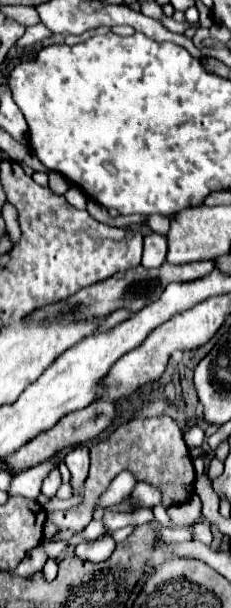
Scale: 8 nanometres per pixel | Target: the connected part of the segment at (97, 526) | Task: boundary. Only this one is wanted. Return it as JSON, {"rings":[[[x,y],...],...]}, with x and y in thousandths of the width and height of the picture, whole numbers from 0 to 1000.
{"rings":[[[394,857],[394,860],[351,875],[329,877],[312,883],[290,883],[281,877],[264,877],[255,885],[286,891],[290,900],[316,896],[329,898],[359,888],[411,888],[429,882],[446,880],[459,875],[459,870],[442,857]]]}

